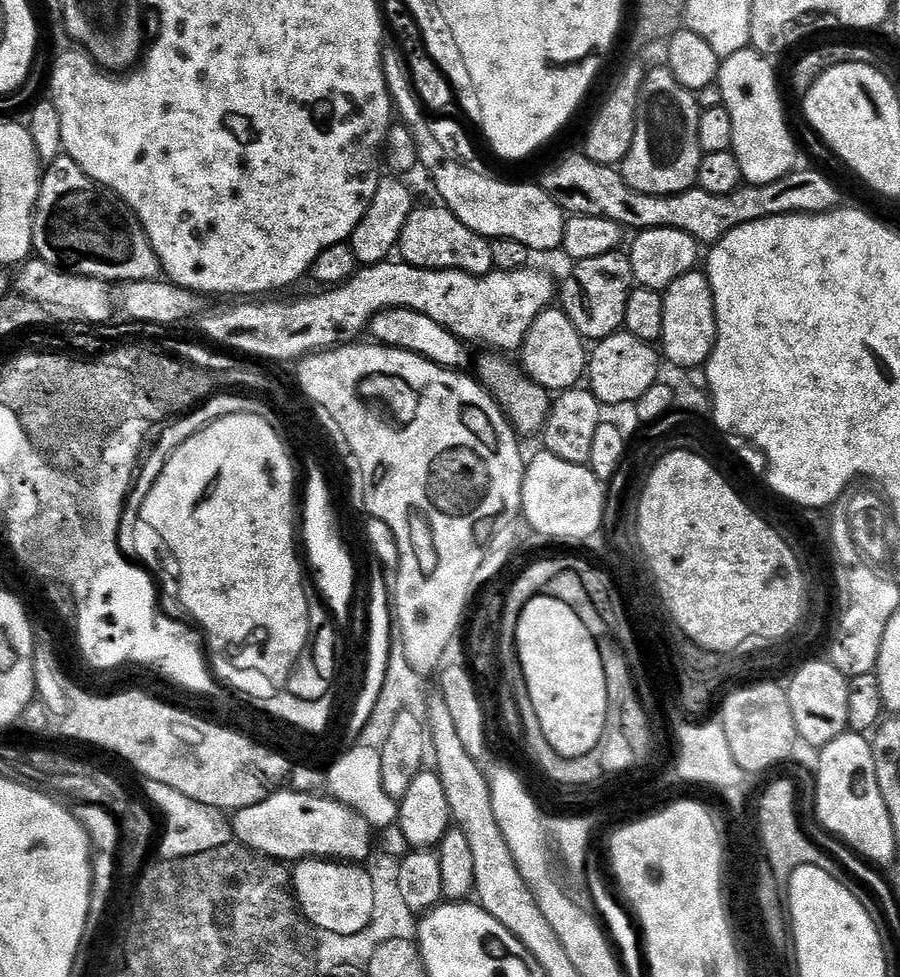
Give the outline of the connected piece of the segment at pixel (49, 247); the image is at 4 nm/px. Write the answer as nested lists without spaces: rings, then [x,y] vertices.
[[[67,154],[60,155],[43,169],[40,197],[36,203],[36,214],[32,217],[32,246],[39,259],[72,276],[89,276],[105,282],[159,280],[162,276],[158,254],[128,203],[101,184],[94,183],[82,166],[78,166],[78,162]]]

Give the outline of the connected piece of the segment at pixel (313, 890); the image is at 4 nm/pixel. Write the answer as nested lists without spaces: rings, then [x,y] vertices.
[[[301,860],[293,867],[293,891],[301,912],[319,931],[340,935],[354,935],[364,931],[374,911],[376,891],[371,873],[358,864],[331,861],[332,896],[320,896],[320,866],[326,863],[326,860]]]

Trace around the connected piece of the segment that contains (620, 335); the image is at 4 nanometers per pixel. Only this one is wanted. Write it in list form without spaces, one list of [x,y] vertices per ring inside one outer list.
[[[618,331],[613,336],[607,336],[605,340],[599,341],[591,349],[586,369],[587,387],[594,393],[601,405],[628,404],[635,405],[636,401],[650,390],[661,379],[660,364],[662,356],[656,352],[651,343],[642,338],[634,338],[634,334],[626,331]]]

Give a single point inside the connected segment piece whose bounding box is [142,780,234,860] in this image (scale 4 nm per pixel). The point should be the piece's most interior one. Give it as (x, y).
(189, 827)

